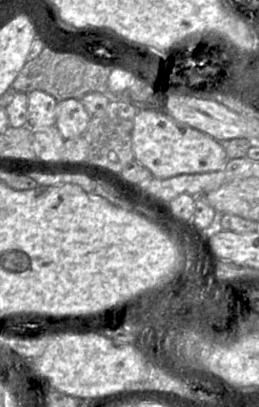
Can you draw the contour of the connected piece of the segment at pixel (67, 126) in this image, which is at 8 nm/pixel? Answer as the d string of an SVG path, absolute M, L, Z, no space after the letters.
M79 99L57 102L55 126L65 140L82 136L90 120L90 114Z

